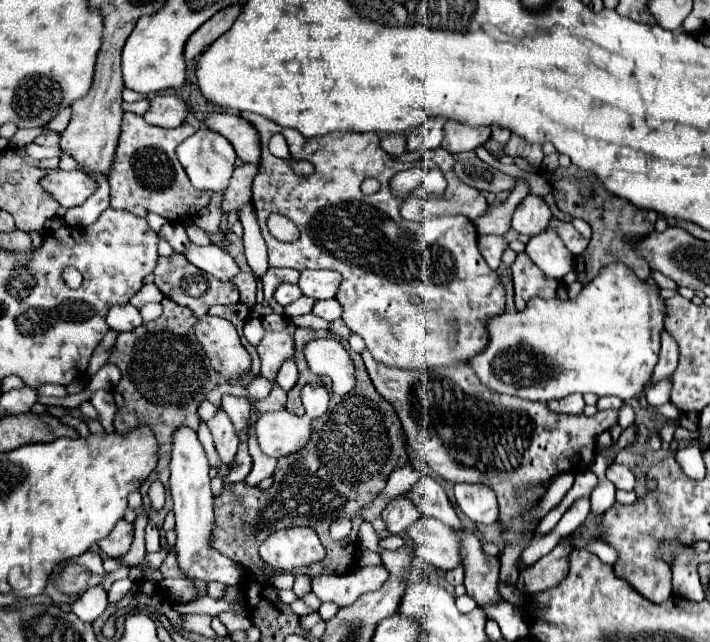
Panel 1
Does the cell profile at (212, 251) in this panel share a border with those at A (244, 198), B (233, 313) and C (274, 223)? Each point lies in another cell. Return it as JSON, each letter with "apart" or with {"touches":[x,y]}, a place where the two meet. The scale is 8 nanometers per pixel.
{"A":"apart","B":"apart","C":"apart"}

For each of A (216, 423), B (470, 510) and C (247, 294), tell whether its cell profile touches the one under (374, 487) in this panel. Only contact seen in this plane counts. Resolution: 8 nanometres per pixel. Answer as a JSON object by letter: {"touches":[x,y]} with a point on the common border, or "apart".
{"A":"apart","B":"apart","C":"apart"}

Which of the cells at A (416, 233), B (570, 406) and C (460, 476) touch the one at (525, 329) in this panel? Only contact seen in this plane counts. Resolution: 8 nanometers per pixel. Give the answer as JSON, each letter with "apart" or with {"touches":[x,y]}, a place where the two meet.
{"A":{"touches":[487,335]},"B":{"touches":[564,397]},"C":{"touches":[501,393]}}

